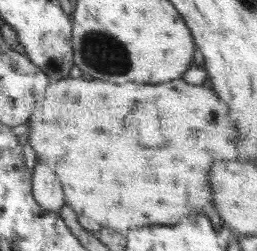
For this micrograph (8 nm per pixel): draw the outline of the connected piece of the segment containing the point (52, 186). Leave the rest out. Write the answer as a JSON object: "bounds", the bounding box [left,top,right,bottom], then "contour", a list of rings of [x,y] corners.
{"bounds":[34,164,68,212],"contour":[[[47,164],[35,165],[34,171],[34,192],[39,204],[45,210],[61,212],[68,204],[65,200],[65,190],[61,180],[57,178],[55,170],[51,170]]]}

